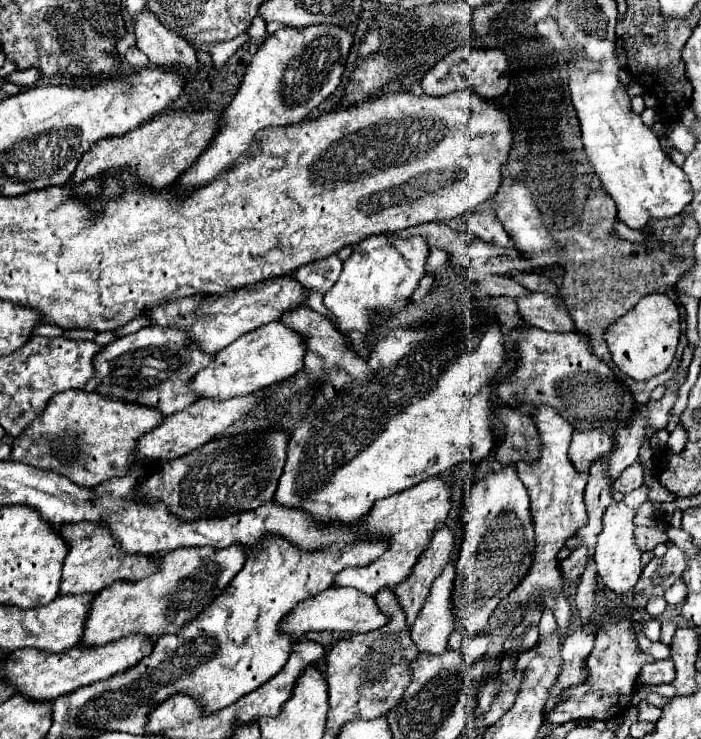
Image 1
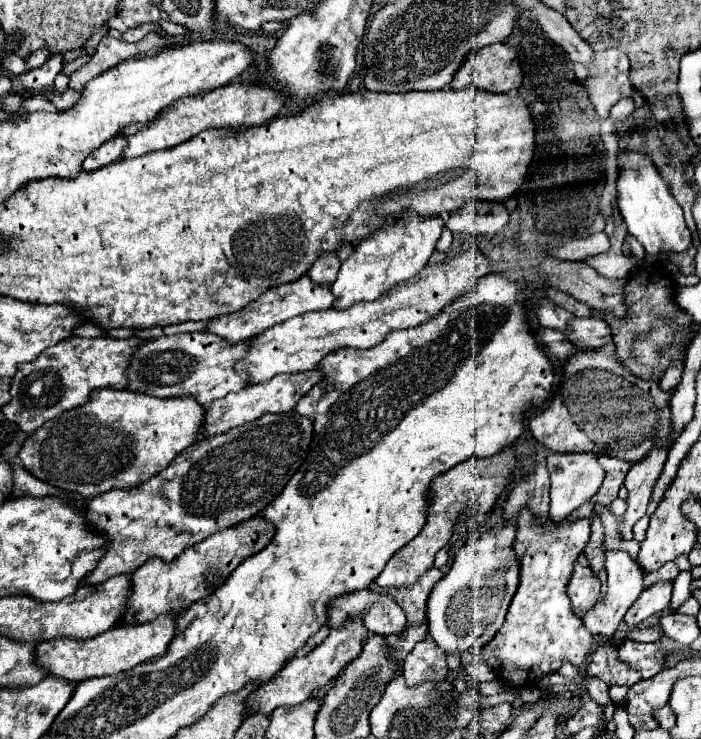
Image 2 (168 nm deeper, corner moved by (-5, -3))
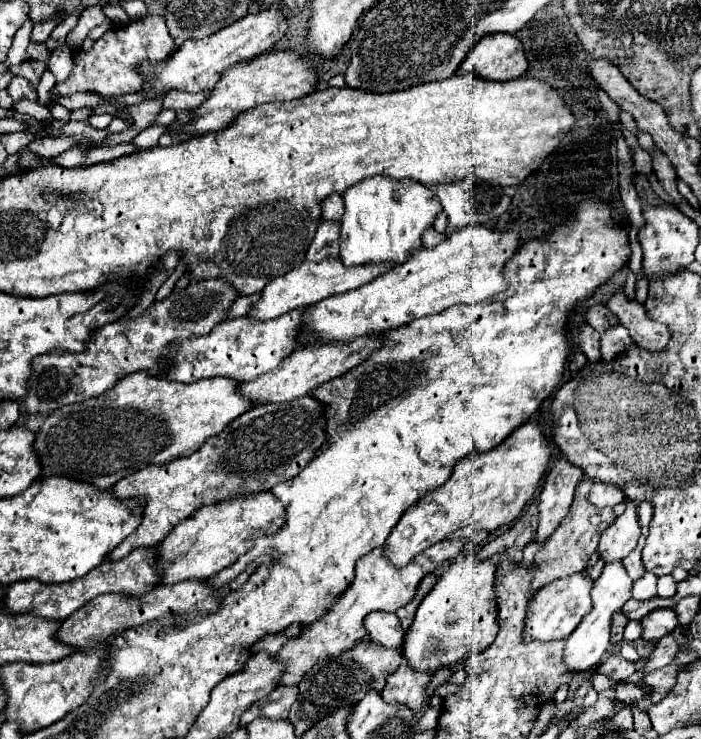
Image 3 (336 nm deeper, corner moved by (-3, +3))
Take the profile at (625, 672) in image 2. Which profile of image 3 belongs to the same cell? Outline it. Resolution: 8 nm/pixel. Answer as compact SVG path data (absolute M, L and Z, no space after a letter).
M620 684L616 688L616 696L622 704L638 708L642 712L648 712L648 708L652 706L652 698L648 694L644 694L640 688L636 688L634 684Z

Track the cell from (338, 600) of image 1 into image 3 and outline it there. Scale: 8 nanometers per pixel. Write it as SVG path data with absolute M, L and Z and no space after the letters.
M370 612L364 618L364 626L370 632L370 640L386 646L386 648L400 648L404 642L404 630L396 614L388 612Z

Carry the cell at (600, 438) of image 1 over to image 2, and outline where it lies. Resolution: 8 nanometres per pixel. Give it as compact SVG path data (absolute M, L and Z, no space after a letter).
M572 452L572 454L548 454L548 472L550 472L550 512L552 520L562 520L572 514L578 506L588 502L600 488L604 480L604 468L598 462L594 452Z

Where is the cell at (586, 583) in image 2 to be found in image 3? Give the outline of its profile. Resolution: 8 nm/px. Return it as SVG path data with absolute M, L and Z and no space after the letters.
M572 574L568 578L554 580L552 584L540 588L530 602L530 610L526 612L526 626L524 626L524 642L552 642L552 640L564 640L572 634L572 630L580 624L580 620L590 612L590 590L592 580L584 574Z

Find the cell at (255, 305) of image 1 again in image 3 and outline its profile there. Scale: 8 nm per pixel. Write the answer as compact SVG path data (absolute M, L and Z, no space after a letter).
M326 258L322 262L310 262L304 260L300 266L296 266L294 270L290 270L290 274L278 276L274 278L264 290L262 290L262 298L260 302L248 312L248 316L254 316L258 320L266 318L278 318L294 308L300 306L312 306L328 296L334 294L344 294L348 290L354 290L358 286L364 286L366 282L374 280L376 276L388 272L388 266L342 266L340 258Z

